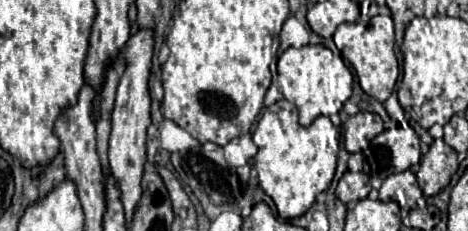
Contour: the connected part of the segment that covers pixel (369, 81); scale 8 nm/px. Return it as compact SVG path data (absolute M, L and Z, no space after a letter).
M373 16L367 22L341 24L333 34L333 41L343 58L349 60L349 64L357 72L363 92L373 96L379 102L385 102L391 96L399 75L399 64L395 56L395 32L393 32L391 16Z

